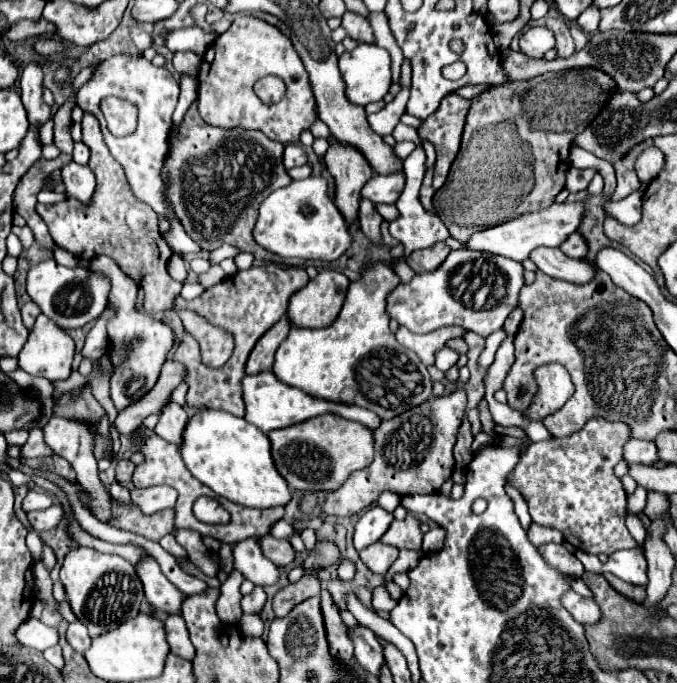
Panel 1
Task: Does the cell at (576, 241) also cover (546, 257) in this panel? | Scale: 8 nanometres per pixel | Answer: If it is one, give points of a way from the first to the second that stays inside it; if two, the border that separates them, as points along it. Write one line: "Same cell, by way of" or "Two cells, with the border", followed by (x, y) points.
Two cells, with the border (560, 248), (567, 256), (570, 256), (571, 258), (586, 259)

